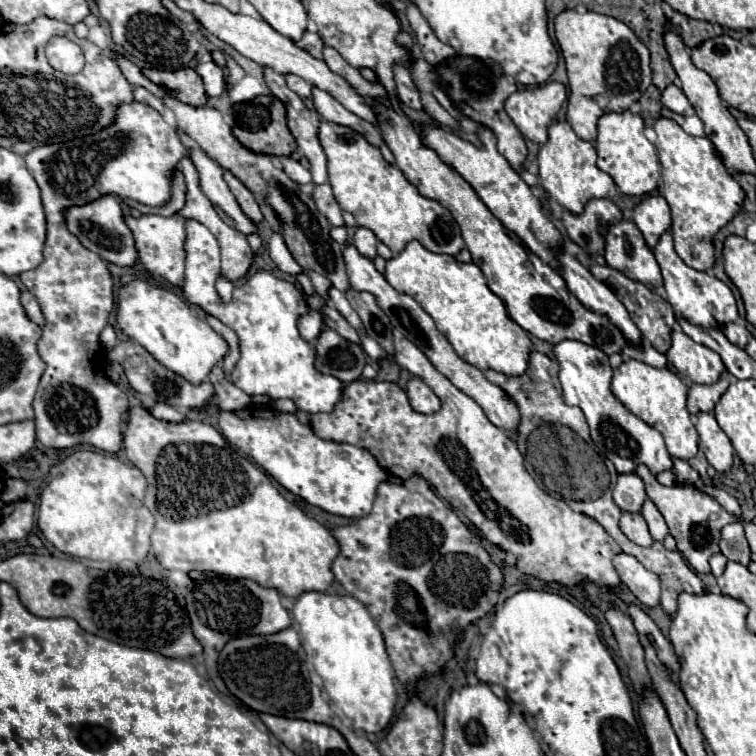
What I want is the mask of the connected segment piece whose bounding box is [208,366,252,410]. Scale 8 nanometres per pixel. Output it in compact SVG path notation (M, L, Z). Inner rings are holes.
M214 366L208 374L208 380L212 382L214 390L216 390L216 398L218 398L218 408L220 410L242 410L248 408L252 404L252 398L248 394L244 394L242 390L238 390L224 374L224 370L220 366Z

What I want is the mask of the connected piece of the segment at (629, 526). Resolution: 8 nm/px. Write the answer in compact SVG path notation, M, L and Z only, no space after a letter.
M624 512L620 518L620 530L628 536L628 540L632 540L638 546L650 546L654 542L646 526L646 520L640 514Z

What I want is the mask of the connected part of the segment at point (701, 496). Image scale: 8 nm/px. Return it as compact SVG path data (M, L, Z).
M636 466L634 470L644 486L646 486L646 494L648 498L658 506L658 510L662 512L670 534L676 540L676 546L680 550L680 554L688 560L688 564L696 570L696 572L710 572L710 556L718 554L718 542L720 542L720 530L734 522L736 518L732 514L728 514L710 494L700 492L694 486L686 486L686 484L674 484L674 486L662 486L654 474L650 474L650 470L646 466Z

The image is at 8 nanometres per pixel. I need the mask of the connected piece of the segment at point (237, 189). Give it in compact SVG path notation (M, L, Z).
M224 172L224 178L226 178L226 184L230 186L230 192L234 194L234 198L238 198L238 204L242 208L242 212L254 222L254 224L260 224L262 222L262 212L254 200L254 196L250 194L250 190L238 180L234 178L230 172Z

